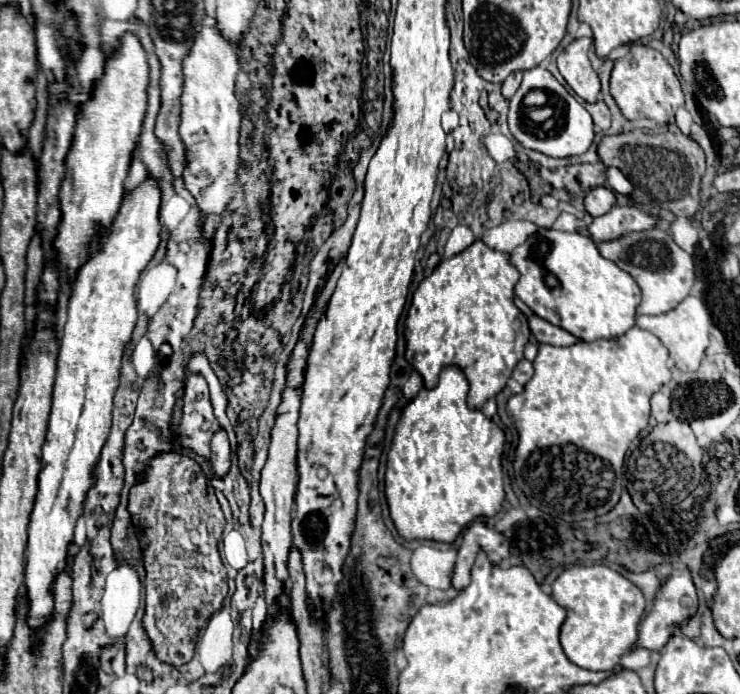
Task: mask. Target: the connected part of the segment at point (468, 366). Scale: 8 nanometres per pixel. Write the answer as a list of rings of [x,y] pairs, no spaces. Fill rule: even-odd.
[[[477,239],[465,251],[443,259],[429,277],[425,277],[415,295],[407,315],[407,361],[421,373],[425,387],[437,385],[439,371],[445,365],[459,365],[469,381],[469,405],[481,409],[483,403],[495,397],[509,381],[515,365],[523,359],[523,349],[529,343],[531,331],[525,315],[515,305],[515,285],[519,271],[511,263],[509,253],[491,249],[483,239]]]

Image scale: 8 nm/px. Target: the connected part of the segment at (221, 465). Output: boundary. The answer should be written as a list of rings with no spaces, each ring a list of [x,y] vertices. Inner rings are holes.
[[[219,429],[211,439],[211,465],[217,477],[223,477],[231,467],[231,447],[225,429]]]

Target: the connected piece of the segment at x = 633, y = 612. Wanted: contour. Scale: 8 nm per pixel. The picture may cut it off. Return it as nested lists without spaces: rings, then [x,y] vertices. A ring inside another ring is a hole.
[[[573,565],[553,583],[553,599],[567,609],[561,645],[571,663],[589,671],[611,671],[635,647],[645,597],[637,585],[607,565]]]

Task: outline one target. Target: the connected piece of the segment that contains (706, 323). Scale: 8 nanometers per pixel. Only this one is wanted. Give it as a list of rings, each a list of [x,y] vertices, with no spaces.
[[[685,297],[677,309],[663,313],[663,315],[639,315],[637,317],[637,325],[641,329],[651,331],[653,335],[657,335],[661,339],[661,343],[669,349],[671,359],[675,361],[675,367],[679,367],[681,371],[697,371],[701,357],[709,345],[709,327],[711,327],[711,315],[703,303],[701,297]]]

